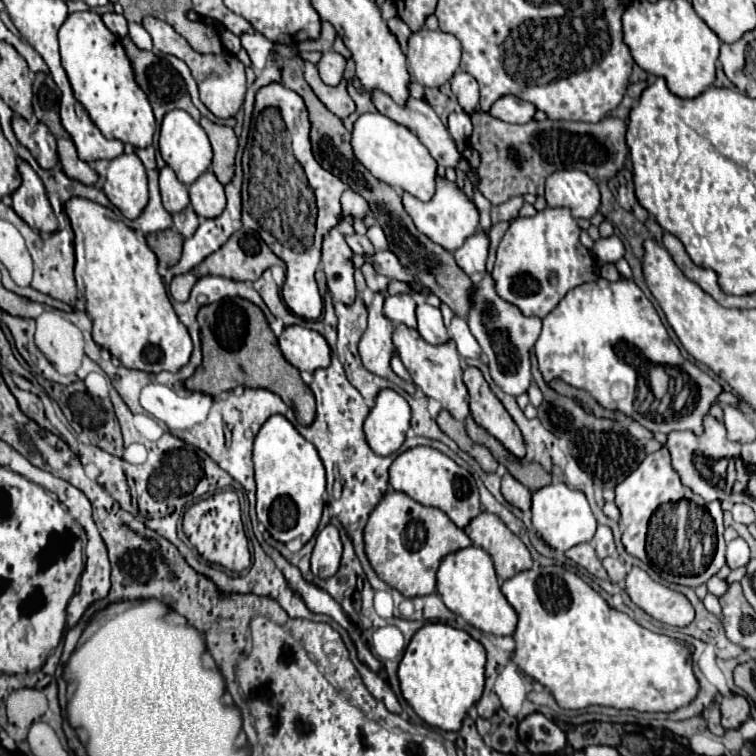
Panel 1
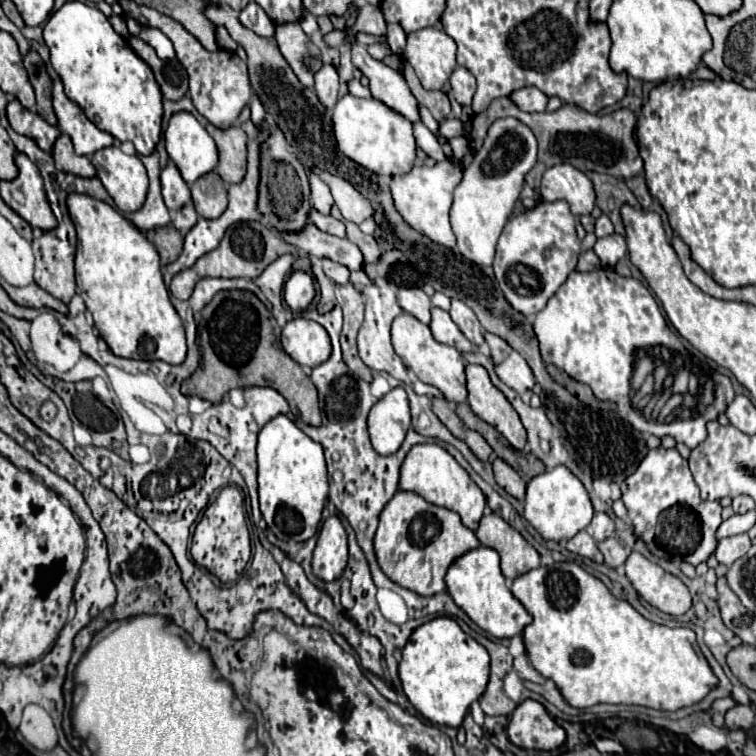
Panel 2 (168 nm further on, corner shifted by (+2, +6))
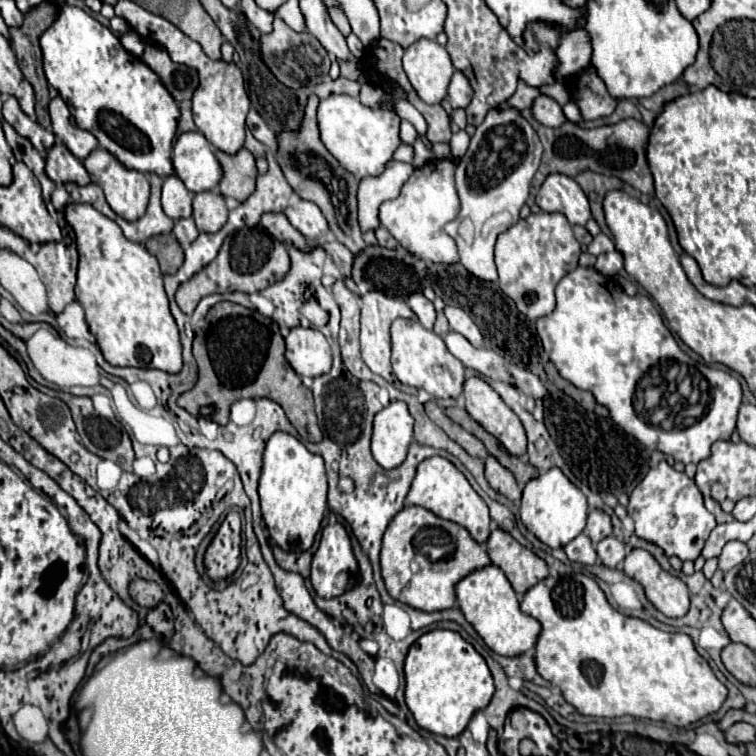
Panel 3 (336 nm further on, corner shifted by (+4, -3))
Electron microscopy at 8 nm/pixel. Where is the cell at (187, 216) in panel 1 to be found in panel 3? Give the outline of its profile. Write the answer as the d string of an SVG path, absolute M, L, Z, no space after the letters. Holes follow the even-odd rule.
M185 218L185 220L177 220L177 222L175 222L173 234L175 234L175 238L179 240L179 244L185 248L185 246L189 246L189 244L197 238L199 230L195 228L193 218Z

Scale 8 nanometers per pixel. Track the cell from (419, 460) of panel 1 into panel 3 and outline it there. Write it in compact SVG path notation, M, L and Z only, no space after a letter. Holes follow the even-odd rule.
M431 456L425 458L419 466L417 466L417 474L411 482L409 494L407 494L407 504L415 504L415 506L423 506L429 512L433 512L439 518L451 520L461 524L463 528L469 530L471 538L477 540L479 544L485 544L487 536L489 536L489 508L483 502L483 498L471 488L471 484L467 482L467 478L447 460L441 456Z

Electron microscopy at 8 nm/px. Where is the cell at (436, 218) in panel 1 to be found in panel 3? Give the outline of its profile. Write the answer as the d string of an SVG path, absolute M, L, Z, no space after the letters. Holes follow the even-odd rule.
M433 160L425 166L417 168L413 176L403 184L401 194L389 202L381 204L379 220L381 224L401 242L409 252L413 252L421 260L439 262L439 264L455 264L459 262L457 246L449 234L445 234L443 226L457 218L459 198L455 192L455 162L453 160Z

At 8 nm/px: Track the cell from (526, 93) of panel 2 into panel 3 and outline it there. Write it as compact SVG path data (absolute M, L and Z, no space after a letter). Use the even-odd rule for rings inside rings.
M539 94L535 100L533 100L533 106L531 106L531 112L535 116L535 120L543 126L549 126L549 128L557 128L561 126L561 122L565 120L563 112L561 112L561 106L545 96L545 94Z

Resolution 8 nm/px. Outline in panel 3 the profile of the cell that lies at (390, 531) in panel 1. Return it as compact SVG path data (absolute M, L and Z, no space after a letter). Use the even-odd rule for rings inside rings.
M405 506L399 510L383 536L381 574L389 594L423 612L453 608L455 584L487 564L491 560L485 546L477 544L463 526L443 520L421 506Z

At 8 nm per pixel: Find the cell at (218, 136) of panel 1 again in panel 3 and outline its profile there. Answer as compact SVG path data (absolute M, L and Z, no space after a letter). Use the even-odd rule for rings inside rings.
M241 148L237 154L225 154L221 150L215 150L215 156L223 168L223 178L219 182L221 194L227 198L235 198L237 202L243 202L255 186L257 168L255 158L247 148Z

